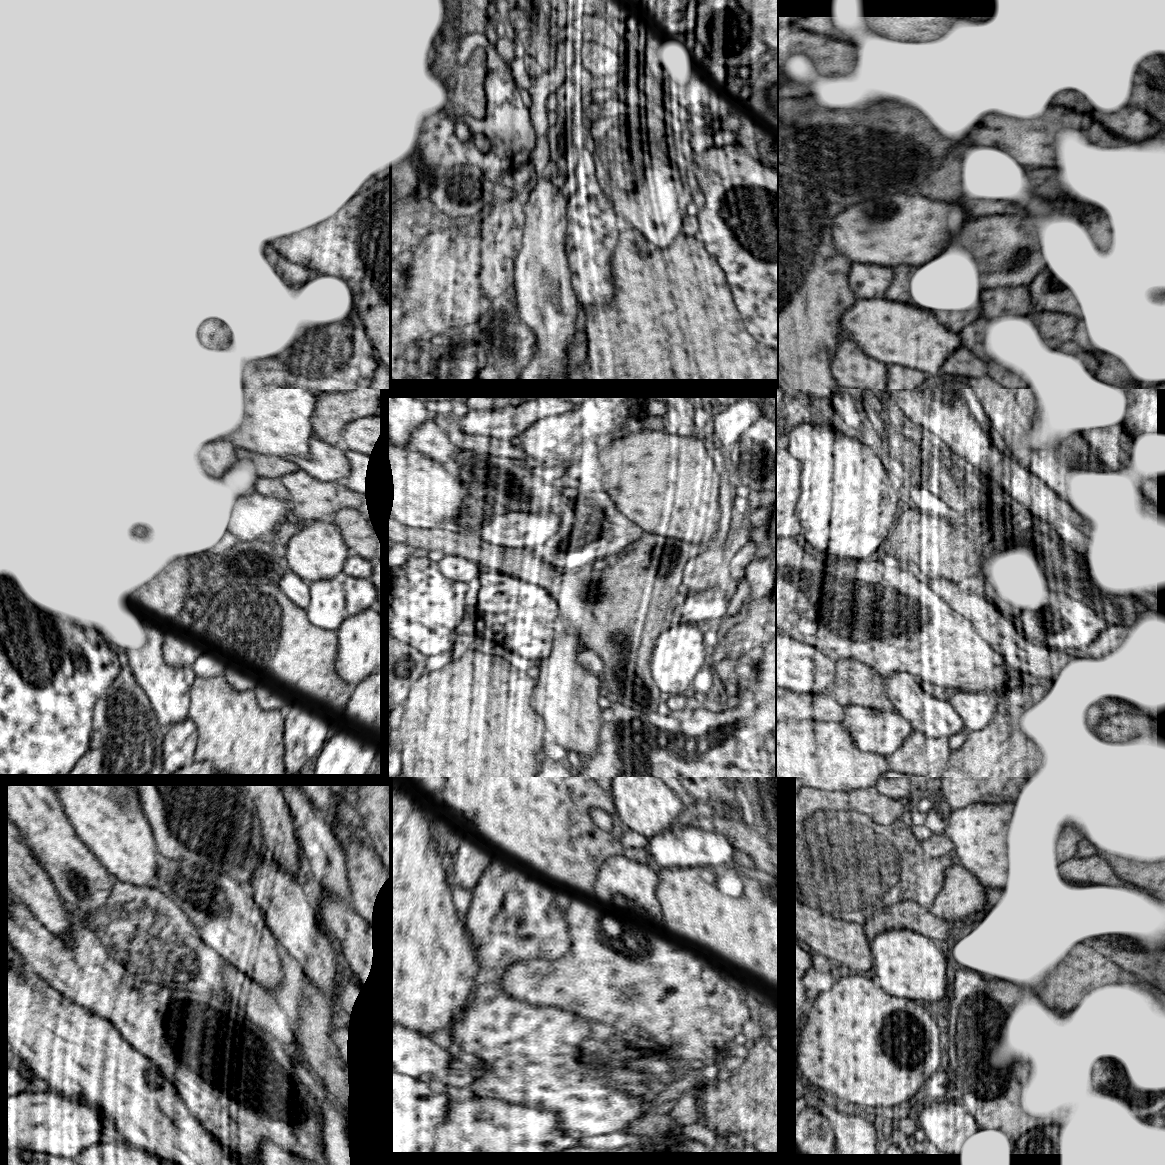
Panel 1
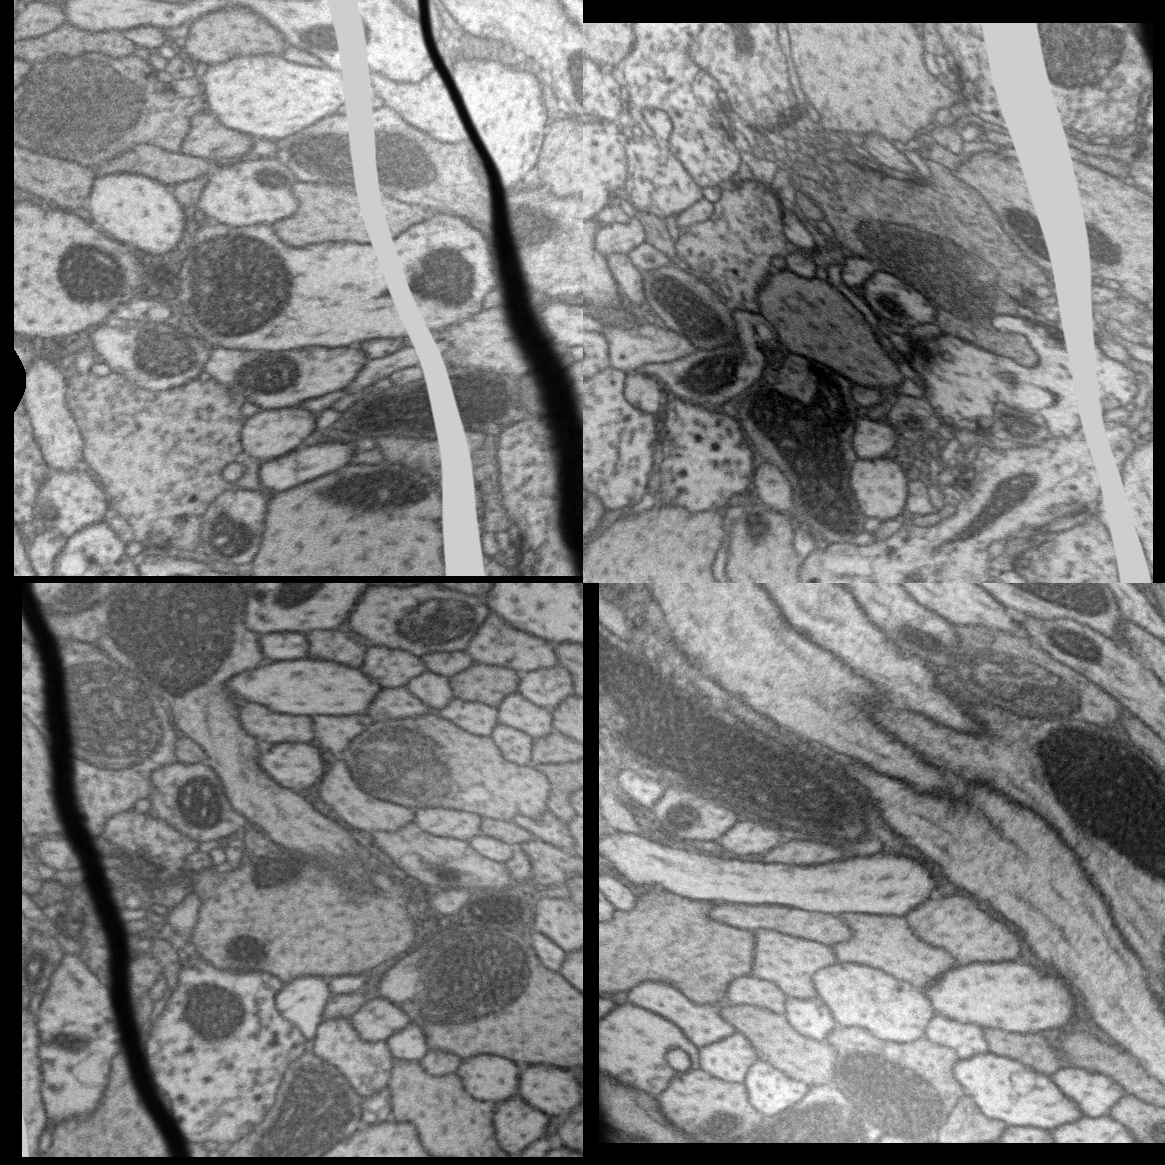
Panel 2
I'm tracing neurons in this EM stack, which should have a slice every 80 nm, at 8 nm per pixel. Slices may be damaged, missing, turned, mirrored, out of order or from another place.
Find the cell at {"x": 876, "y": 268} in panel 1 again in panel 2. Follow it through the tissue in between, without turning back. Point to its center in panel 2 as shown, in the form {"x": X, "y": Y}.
{"x": 279, "y": 647}

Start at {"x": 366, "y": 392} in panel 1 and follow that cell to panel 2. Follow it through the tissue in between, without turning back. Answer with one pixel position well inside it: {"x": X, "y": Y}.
{"x": 563, "y": 779}

